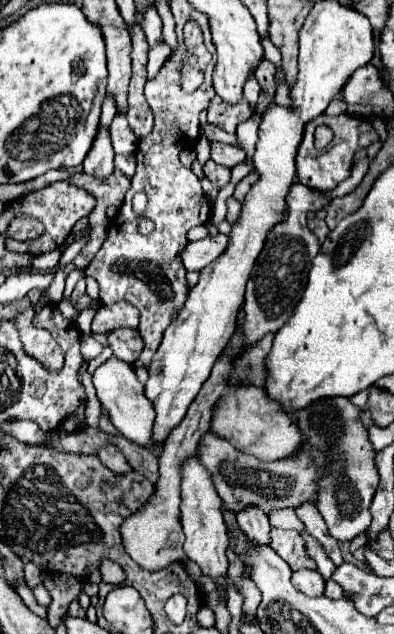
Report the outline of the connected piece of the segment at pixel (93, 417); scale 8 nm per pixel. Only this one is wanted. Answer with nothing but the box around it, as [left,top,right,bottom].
[81,371,103,428]

